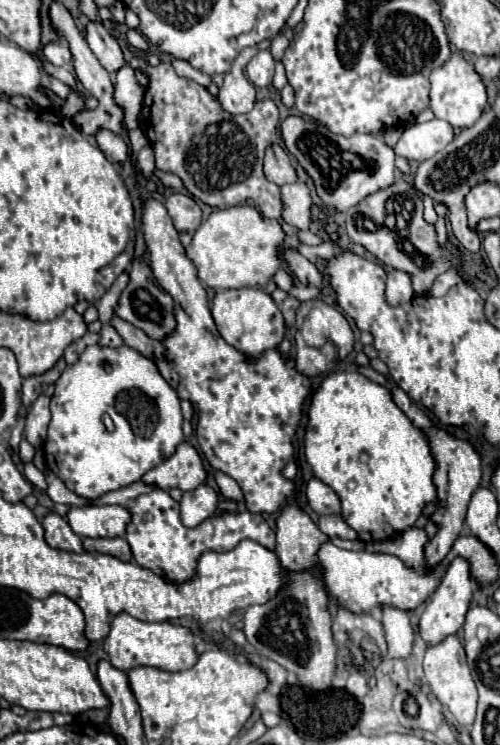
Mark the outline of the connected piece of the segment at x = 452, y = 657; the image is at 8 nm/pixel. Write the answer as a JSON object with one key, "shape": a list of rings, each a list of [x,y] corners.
{"shape":[[[447,636],[441,644],[427,648],[423,668],[425,668],[425,678],[431,686],[431,692],[439,698],[439,702],[443,706],[449,708],[449,712],[455,716],[455,720],[459,724],[469,728],[475,720],[477,688],[475,688],[475,682],[471,678],[471,672],[469,672],[467,660],[465,660],[465,652],[463,652],[463,646],[461,646],[459,638],[457,636]]]}

